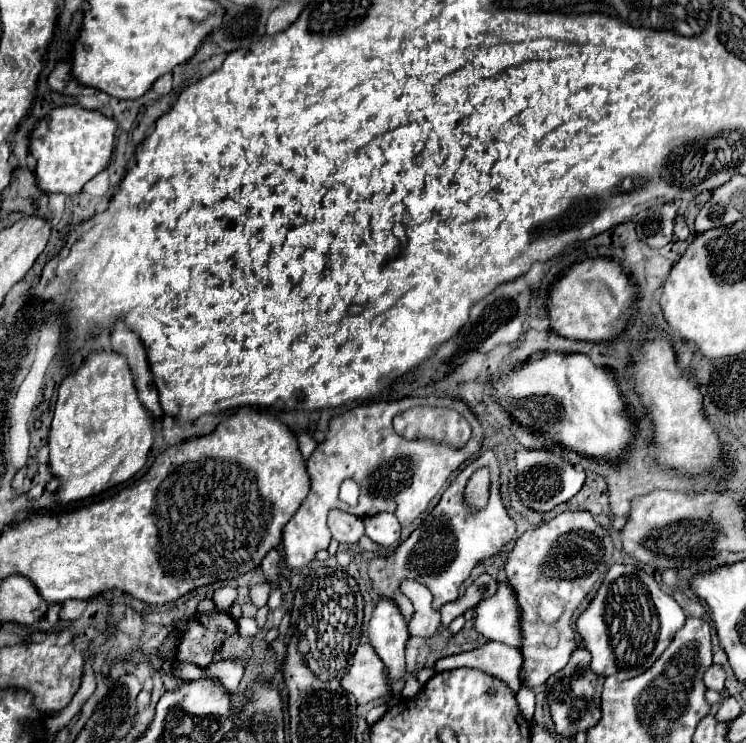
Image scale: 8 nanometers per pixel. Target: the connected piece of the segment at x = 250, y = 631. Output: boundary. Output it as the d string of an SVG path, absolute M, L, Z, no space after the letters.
M241 617L241 619L237 621L237 625L239 625L239 631L241 631L243 635L255 637L255 635L259 633L259 625L257 625L255 617Z

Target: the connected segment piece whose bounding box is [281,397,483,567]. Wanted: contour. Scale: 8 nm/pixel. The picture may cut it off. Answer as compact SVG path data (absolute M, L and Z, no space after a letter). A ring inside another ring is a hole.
M425 397L425 399L401 399L401 401L375 401L369 405L359 405L343 415L335 415L329 421L325 439L317 443L315 451L307 459L307 471L311 475L311 491L283 529L281 553L287 567L303 567L311 563L317 553L317 547L329 545L331 531L327 527L327 515L331 509L341 509L361 519L367 515L389 511L399 519L401 527L407 527L427 509L431 499L445 485L451 471L459 469L465 463L465 447L457 451L447 445L437 445L431 441L407 441L393 431L391 419L417 405L455 409L469 421L473 429L473 435L465 447L483 441L481 423L475 419L475 415L461 399ZM347 477L355 479L361 485L361 497L357 507L339 503L337 497L339 485Z

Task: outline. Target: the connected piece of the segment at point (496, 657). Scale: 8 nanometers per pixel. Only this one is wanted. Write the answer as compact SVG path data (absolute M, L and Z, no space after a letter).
M487 641L485 645L473 651L439 659L434 668L437 673L457 669L457 667L481 669L489 675L495 675L497 679L503 679L513 691L519 691L521 679L517 683L517 671L521 671L521 661L523 661L523 655L519 649L497 641Z

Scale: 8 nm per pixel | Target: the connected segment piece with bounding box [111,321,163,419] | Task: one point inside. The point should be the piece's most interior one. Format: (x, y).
(123, 340)

